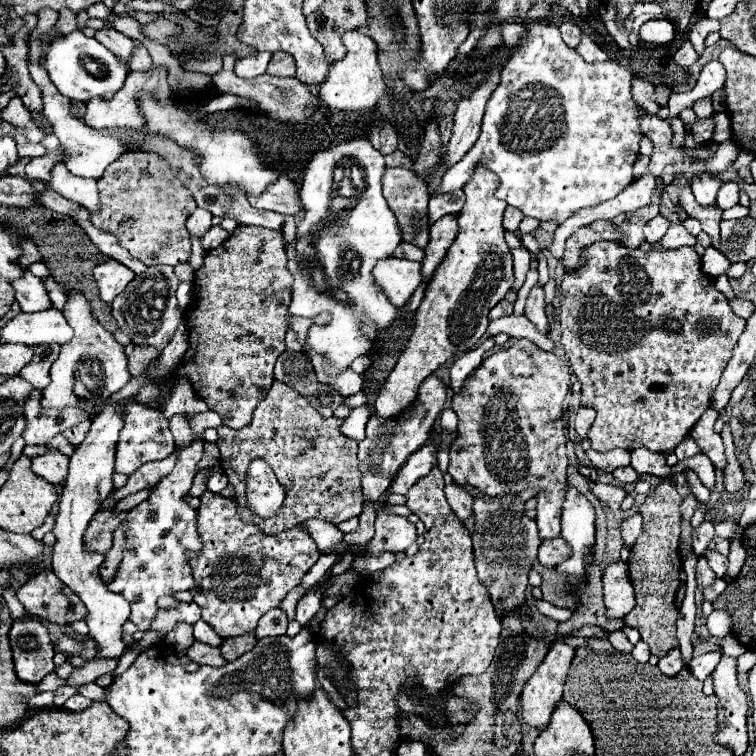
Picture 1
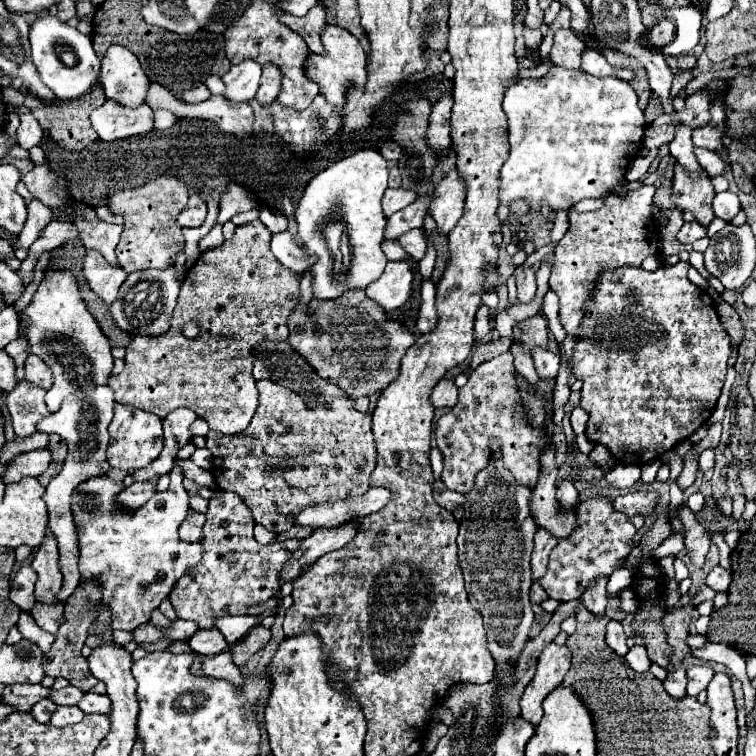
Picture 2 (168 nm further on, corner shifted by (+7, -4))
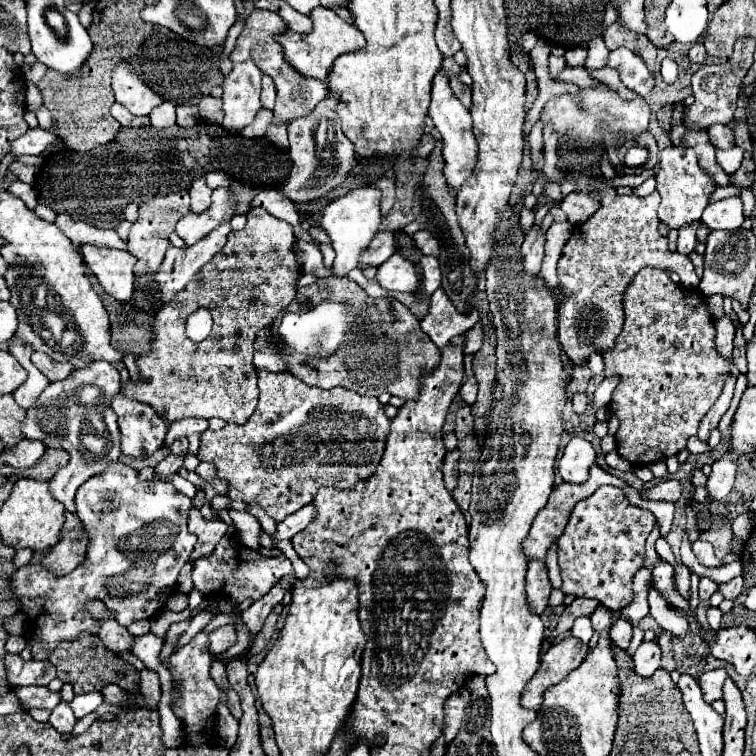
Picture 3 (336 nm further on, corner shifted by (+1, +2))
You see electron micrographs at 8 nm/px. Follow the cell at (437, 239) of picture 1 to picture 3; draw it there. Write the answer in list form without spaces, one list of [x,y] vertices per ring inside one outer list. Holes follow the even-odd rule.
[[[438,70],[438,74],[434,76],[434,82],[432,82],[430,118],[434,120],[436,130],[442,134],[442,142],[444,142],[442,154],[444,154],[444,160],[446,160],[446,168],[444,168],[446,182],[454,192],[458,192],[460,186],[470,178],[470,174],[474,170],[476,156],[478,156],[478,144],[476,144],[476,138],[472,134],[472,116],[460,104],[460,100],[454,96],[454,92],[448,84],[448,74],[444,70]]]

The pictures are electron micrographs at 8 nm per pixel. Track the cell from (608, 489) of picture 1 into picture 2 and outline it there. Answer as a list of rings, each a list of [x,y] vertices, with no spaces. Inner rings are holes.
[[[628,492],[614,500],[614,508],[622,514],[650,514],[656,504],[656,492]]]

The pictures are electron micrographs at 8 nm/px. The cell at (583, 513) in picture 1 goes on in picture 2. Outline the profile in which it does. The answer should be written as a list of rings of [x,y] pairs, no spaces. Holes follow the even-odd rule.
[[[568,478],[568,480],[562,480],[556,488],[556,500],[558,500],[558,506],[562,512],[572,512],[578,504],[578,492],[574,488],[574,480]]]

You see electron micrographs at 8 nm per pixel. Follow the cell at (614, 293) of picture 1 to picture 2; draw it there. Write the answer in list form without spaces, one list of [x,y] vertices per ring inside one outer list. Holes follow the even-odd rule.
[[[680,260],[674,266],[660,266],[654,272],[648,272],[642,266],[624,266],[624,268],[604,270],[596,278],[592,294],[588,296],[588,300],[584,300],[586,314],[584,314],[584,320],[582,320],[582,326],[580,326],[580,336],[576,338],[576,346],[572,350],[570,368],[572,368],[572,376],[576,380],[582,380],[582,390],[580,390],[582,392],[582,400],[580,400],[580,406],[590,416],[588,424],[586,424],[586,436],[588,436],[588,440],[594,442],[594,444],[604,444],[620,464],[638,464],[638,466],[644,466],[644,464],[648,464],[652,460],[658,460],[664,452],[672,450],[678,442],[690,438],[694,434],[694,430],[708,420],[712,408],[716,406],[720,390],[724,386],[728,358],[732,354],[730,336],[728,336],[722,320],[716,314],[714,300],[706,294],[706,290],[698,288],[696,284],[692,284],[688,280],[688,268],[690,268],[690,264]]]

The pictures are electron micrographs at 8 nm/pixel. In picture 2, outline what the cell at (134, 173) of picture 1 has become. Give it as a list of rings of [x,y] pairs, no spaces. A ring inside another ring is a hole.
[[[154,176],[148,184],[116,192],[108,198],[110,212],[124,218],[124,232],[116,246],[116,256],[126,272],[174,266],[176,256],[184,250],[184,236],[176,218],[186,208],[188,196],[188,188],[174,176]]]

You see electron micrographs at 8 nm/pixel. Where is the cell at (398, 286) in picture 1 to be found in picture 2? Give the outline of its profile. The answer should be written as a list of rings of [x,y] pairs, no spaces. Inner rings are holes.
[[[388,262],[378,280],[366,286],[366,294],[384,310],[400,308],[412,292],[412,270],[406,262]]]

